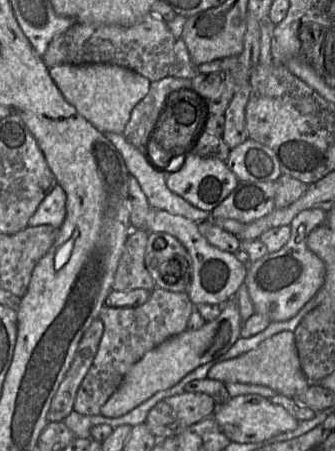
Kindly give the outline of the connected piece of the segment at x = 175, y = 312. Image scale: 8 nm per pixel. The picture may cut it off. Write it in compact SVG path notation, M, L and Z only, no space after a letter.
M159 287L151 292L149 299L144 304L137 307L118 308L103 305L99 313L99 318L104 326L102 338L93 363L77 391L74 411L83 415L99 415L101 407L120 386L125 374L146 352L187 329L187 323L194 308L196 306L192 303L186 291L172 292Z

